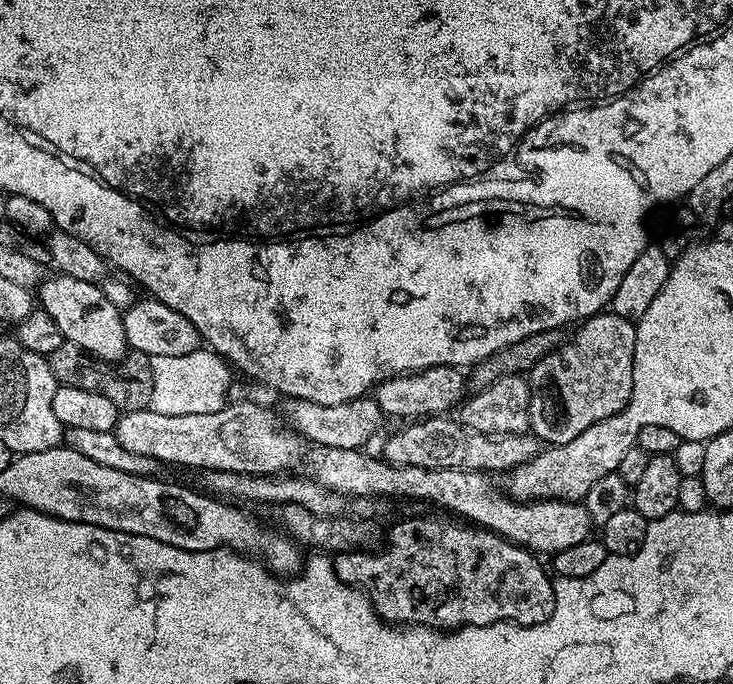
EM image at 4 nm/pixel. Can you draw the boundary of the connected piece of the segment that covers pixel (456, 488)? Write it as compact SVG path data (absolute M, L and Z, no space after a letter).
M316 446L306 456L307 475L326 486L326 490L334 490L349 498L406 496L410 500L425 500L428 504L437 504L448 511L445 513L473 526L487 528L489 532L495 532L511 544L519 544L533 554L555 554L566 550L566 546L578 546L578 542L593 535L594 525L590 514L586 514L583 503L574 500L513 500L499 487L496 489L488 481L491 479L482 472L467 472L457 468L398 466L376 456L359 448L342 450Z

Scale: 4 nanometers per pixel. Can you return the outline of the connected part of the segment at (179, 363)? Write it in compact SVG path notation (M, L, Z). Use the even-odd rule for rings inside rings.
M201 348L177 357L156 355L150 358L150 362L154 376L150 409L154 412L166 416L212 414L227 405L232 370L228 362L221 359L212 349Z

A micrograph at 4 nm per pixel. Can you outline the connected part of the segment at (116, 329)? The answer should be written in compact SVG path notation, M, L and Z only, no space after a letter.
M63 274L49 275L38 289L38 304L46 314L50 314L50 318L54 318L69 345L77 344L77 349L107 362L120 361L127 355L128 343L121 309L106 299L99 283L82 282Z

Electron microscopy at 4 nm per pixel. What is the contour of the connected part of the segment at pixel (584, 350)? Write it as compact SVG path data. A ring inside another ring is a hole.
M605 310L588 317L576 330L526 376L530 386L528 426L531 435L548 446L570 442L582 430L590 430L594 422L618 414L630 402L634 386L636 324L633 321Z

